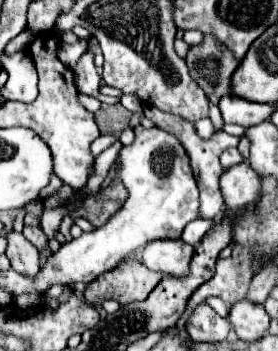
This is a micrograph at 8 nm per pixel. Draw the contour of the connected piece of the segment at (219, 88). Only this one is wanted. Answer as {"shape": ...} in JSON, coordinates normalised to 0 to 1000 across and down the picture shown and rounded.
{"shape":[[[741,103],[734,125],[691,131],[669,182],[683,217],[727,245],[763,296],[784,296],[799,274],[827,268],[827,222],[856,194],[856,171],[842,171],[835,148],[777,108]]]}

